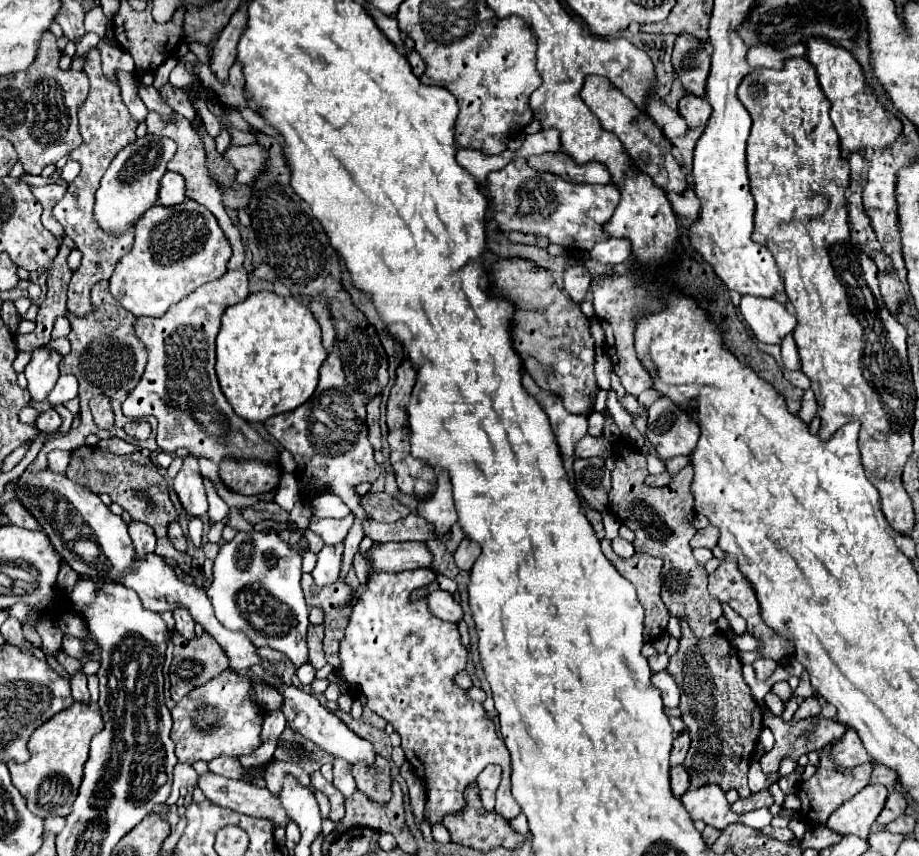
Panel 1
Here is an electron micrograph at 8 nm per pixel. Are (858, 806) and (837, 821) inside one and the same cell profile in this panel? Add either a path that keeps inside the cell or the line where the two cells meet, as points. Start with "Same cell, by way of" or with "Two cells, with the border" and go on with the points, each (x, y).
Same cell, by way of (846, 814)

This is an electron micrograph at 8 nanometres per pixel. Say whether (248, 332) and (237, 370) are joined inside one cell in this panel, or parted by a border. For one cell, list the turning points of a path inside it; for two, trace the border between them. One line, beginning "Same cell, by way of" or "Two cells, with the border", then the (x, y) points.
Same cell, by way of (240, 360)

